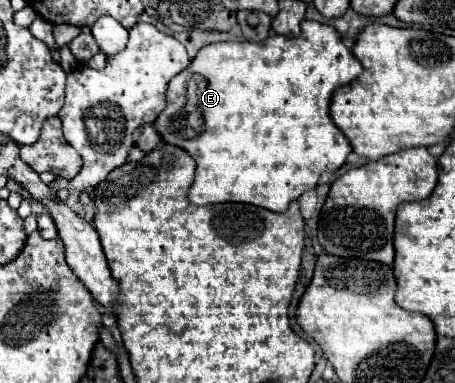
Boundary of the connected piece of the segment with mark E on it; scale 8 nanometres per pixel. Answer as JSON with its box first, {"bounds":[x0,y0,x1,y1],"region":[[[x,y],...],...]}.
{"bounds":[155,19,363,213],"region":[[[307,19],[301,21],[301,35],[293,37],[293,39],[283,37],[283,35],[271,35],[263,43],[233,41],[233,43],[211,43],[211,45],[205,45],[197,53],[197,57],[191,61],[191,65],[185,71],[181,71],[177,77],[173,77],[173,81],[169,81],[169,101],[167,101],[167,107],[155,119],[155,127],[161,133],[163,141],[171,143],[171,145],[177,145],[177,147],[183,147],[197,161],[195,183],[189,189],[189,201],[193,205],[213,205],[213,203],[227,203],[227,201],[251,203],[251,205],[257,205],[257,207],[265,207],[269,211],[285,213],[291,201],[299,199],[305,191],[317,187],[317,181],[319,181],[319,177],[323,173],[335,173],[339,167],[345,165],[347,155],[351,153],[351,145],[349,145],[347,137],[341,133],[341,129],[331,121],[329,105],[331,105],[333,91],[337,87],[343,87],[343,85],[351,83],[361,73],[363,73],[363,65],[343,45],[341,33],[335,27],[319,23],[319,21],[307,21]]]}

